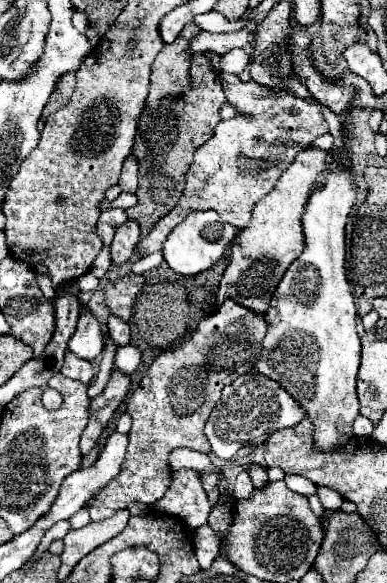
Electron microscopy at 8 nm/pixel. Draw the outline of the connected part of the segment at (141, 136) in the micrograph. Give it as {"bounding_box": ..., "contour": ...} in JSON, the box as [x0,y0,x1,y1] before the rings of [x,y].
{"bounding_box":[128,54,226,238],"contour":[[[194,54],[190,60],[190,80],[192,88],[182,96],[170,96],[160,102],[158,112],[152,112],[152,108],[144,106],[138,128],[134,136],[132,156],[140,160],[140,174],[138,174],[138,190],[134,192],[138,198],[138,204],[128,208],[128,218],[134,218],[142,226],[142,238],[146,236],[146,230],[154,226],[154,222],[162,216],[166,216],[176,202],[182,196],[184,190],[184,178],[192,164],[196,148],[200,148],[206,140],[212,138],[216,124],[220,122],[220,106],[226,102],[220,74],[214,72],[204,58],[204,54]]]}

